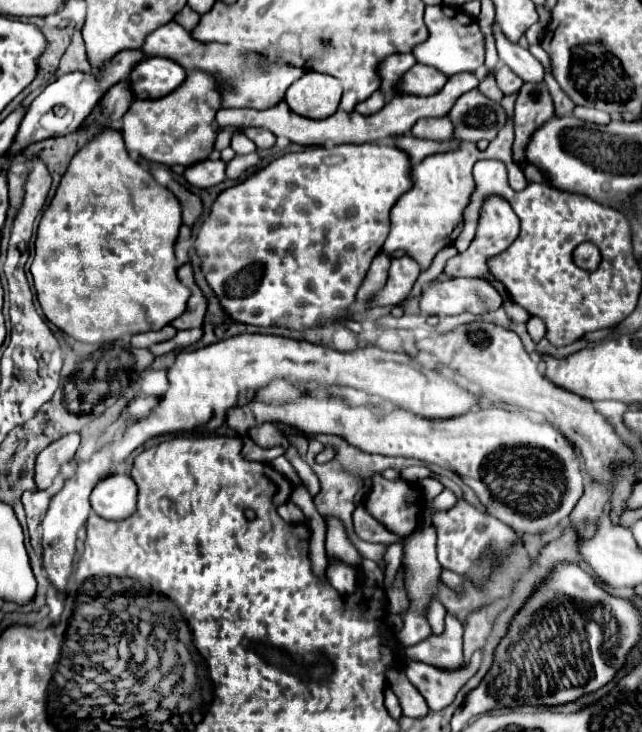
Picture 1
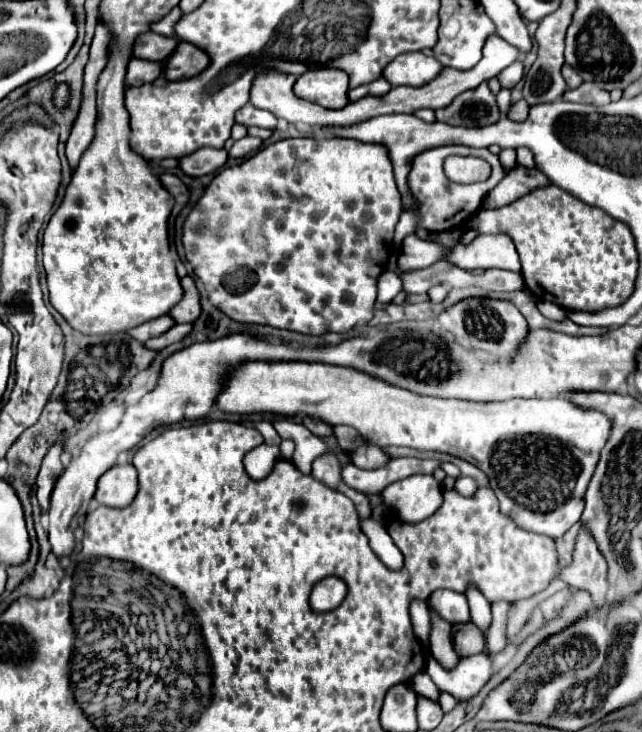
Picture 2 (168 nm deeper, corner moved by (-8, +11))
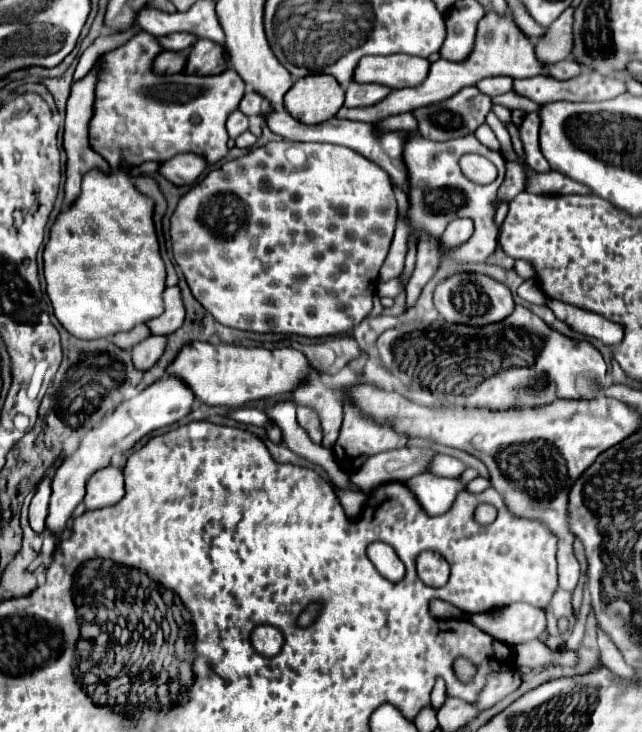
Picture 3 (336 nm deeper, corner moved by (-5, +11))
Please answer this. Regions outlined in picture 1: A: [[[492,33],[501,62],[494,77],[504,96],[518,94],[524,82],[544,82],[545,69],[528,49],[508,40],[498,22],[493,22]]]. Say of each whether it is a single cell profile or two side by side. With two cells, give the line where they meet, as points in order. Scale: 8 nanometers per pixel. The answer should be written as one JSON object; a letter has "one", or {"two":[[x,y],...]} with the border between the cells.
{"A":{"two":[[501,64],[505,64],[524,81]]}}

